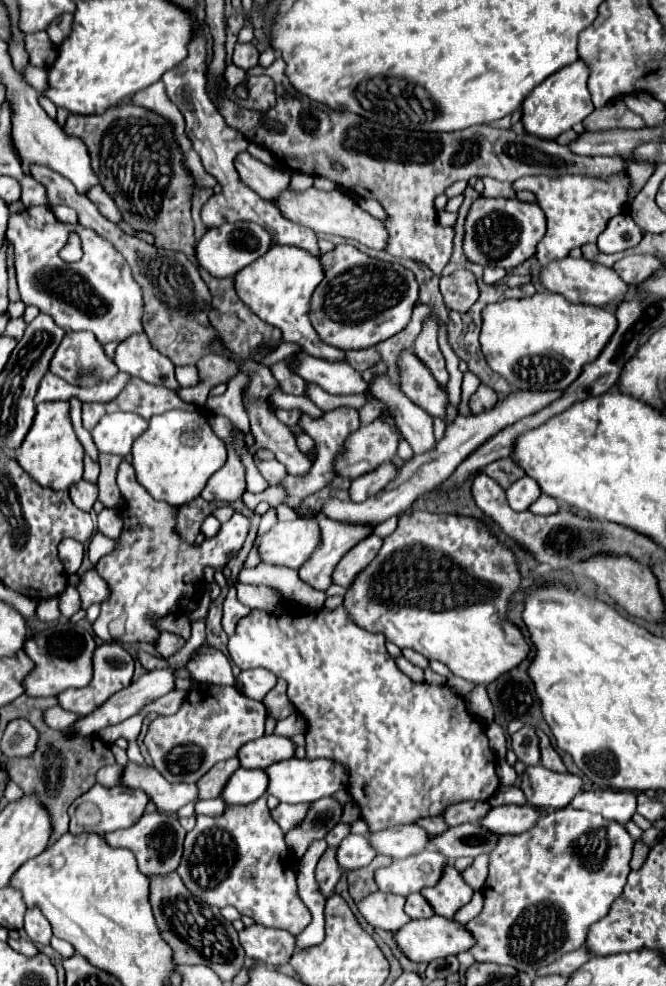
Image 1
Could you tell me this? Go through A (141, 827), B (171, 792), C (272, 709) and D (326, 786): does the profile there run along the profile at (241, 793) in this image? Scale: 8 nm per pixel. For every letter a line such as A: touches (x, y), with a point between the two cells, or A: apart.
A: apart
B: apart
C: apart
D: touches (266, 781)

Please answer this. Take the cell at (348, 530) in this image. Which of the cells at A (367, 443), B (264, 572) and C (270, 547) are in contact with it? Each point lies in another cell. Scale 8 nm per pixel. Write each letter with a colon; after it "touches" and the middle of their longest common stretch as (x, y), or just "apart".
A: apart
B: touches (308, 583)
C: touches (317, 548)

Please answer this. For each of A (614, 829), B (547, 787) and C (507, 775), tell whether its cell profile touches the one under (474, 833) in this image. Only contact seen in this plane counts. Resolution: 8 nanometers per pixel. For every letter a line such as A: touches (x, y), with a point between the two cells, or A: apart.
A: touches (496, 845)
B: apart
C: apart

